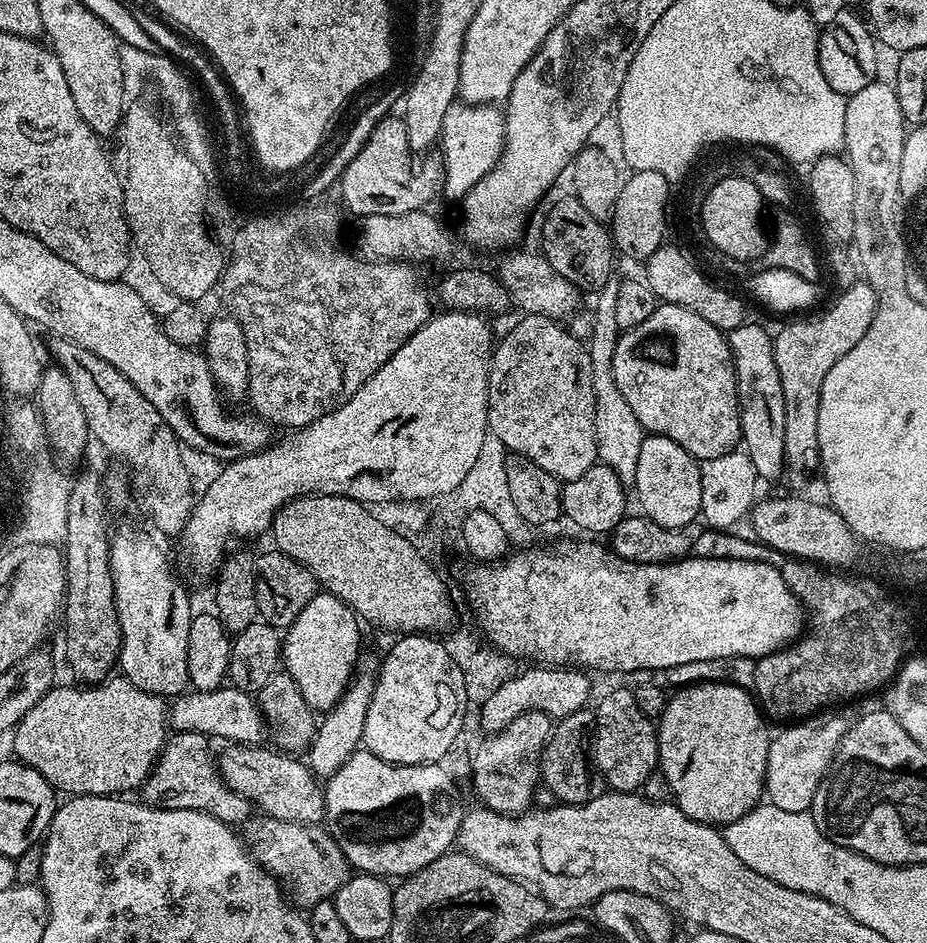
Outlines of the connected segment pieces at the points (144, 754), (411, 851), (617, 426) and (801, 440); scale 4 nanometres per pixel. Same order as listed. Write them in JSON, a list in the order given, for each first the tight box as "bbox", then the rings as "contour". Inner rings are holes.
[{"bbox":[11,678,170,796],"contour":[[[123,678],[75,687],[49,688],[47,694],[20,719],[11,733],[15,759],[38,770],[38,774],[61,793],[68,792],[64,794],[114,796],[131,793],[128,792],[131,788],[143,785],[144,777],[156,764],[170,735],[170,708],[165,697],[138,690],[138,686]]]},{"bbox":[322,750,466,878],"contour":[[[357,750],[338,766],[333,776],[327,777],[322,793],[326,827],[337,841],[349,840],[346,855],[353,869],[369,876],[403,878],[422,870],[457,843],[460,823],[466,811],[460,805],[456,784],[446,769],[434,764],[391,764],[373,752]]]},{"bbox":[587,278,645,485],"contour":[[[613,278],[606,282],[606,286],[599,289],[596,300],[596,321],[592,324],[592,344],[587,345],[589,356],[592,357],[592,385],[596,391],[596,454],[599,463],[610,466],[614,474],[624,481],[625,485],[636,483],[638,470],[638,454],[642,451],[642,442],[645,438],[644,428],[638,422],[634,410],[630,410],[630,402],[622,398],[622,390],[612,377],[612,351],[616,349],[616,342],[621,335],[618,322],[614,322],[614,309],[618,299],[620,280]]]},{"bbox":[775,285,878,477],"contour":[[[856,285],[852,297],[829,303],[829,308],[821,316],[808,321],[800,320],[804,318],[793,319],[796,320],[793,324],[775,333],[776,361],[786,406],[786,472],[789,477],[804,476],[820,468],[818,406],[822,382],[826,374],[830,374],[830,366],[844,356],[845,350],[853,348],[859,336],[866,334],[876,315],[877,303],[878,297],[871,287]],[[840,332],[844,336],[840,336]]]}]

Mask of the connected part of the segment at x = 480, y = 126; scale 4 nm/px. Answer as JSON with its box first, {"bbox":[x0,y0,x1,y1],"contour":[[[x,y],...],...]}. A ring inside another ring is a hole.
{"bbox":[438,102,504,201],"contour":[[[455,102],[446,110],[438,139],[439,147],[444,147],[442,192],[445,197],[463,201],[465,194],[498,162],[504,149],[504,112],[498,109],[490,104]]]}

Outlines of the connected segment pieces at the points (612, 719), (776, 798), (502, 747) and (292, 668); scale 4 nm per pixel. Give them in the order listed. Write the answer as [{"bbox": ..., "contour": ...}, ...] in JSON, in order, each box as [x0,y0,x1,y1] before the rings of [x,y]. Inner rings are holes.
[{"bbox":[590,688,660,793],"contour":[[[626,688],[606,695],[595,706],[590,755],[596,771],[613,792],[635,793],[643,789],[646,778],[650,778],[650,774],[658,768],[660,738],[657,725],[649,716],[642,714],[642,710],[638,710],[635,691]]]},{"bbox":[764,714,850,812],"contour":[[[820,714],[803,722],[784,726],[780,733],[771,737],[768,745],[768,761],[764,775],[764,791],[767,803],[778,810],[808,812],[816,791],[833,767],[840,739],[849,730],[850,720],[844,716]]]},{"bbox":[472,712,554,816],"contour":[[[523,712],[500,732],[485,735],[472,760],[472,788],[483,807],[506,816],[527,812],[533,807],[532,795],[541,783],[542,750],[554,727],[553,717],[544,712]]]},{"bbox":[282,591,361,714],"contour":[[[321,591],[298,614],[295,621],[288,625],[282,636],[282,664],[293,676],[294,682],[300,687],[303,703],[323,714],[331,710],[340,700],[342,693],[352,683],[354,673],[357,671],[356,659],[360,656],[360,628],[361,621],[351,608],[347,608],[342,601],[330,592]]]}]

